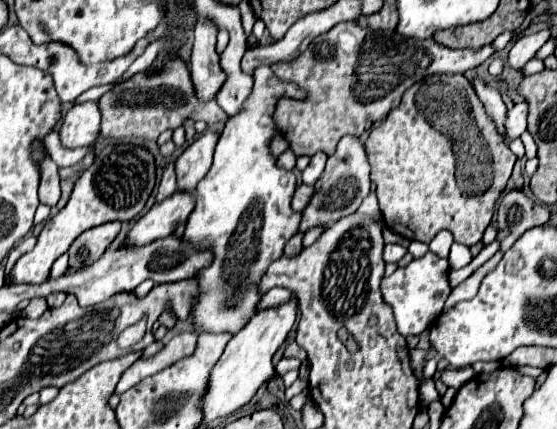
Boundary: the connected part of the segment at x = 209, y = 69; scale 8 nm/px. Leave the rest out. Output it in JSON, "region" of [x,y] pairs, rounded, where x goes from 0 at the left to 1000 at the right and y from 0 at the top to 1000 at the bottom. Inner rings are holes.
{"region":[[[352,56],[348,65],[348,112],[341,131],[341,182],[348,196],[348,219],[359,238],[377,238],[395,214],[406,191],[406,168],[395,154],[395,126],[388,121],[388,65],[381,56]]]}

